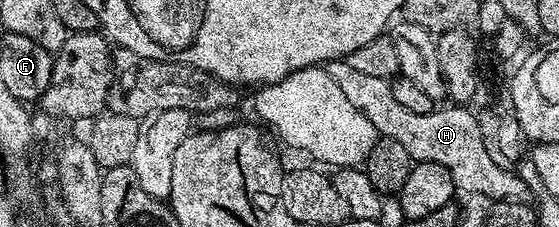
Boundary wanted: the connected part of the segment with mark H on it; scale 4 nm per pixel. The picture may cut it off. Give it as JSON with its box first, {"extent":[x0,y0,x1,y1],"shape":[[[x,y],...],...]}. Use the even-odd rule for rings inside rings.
{"extent":[325,59,528,202],"shape":[[[335,59],[328,62],[325,69],[331,79],[341,88],[345,98],[366,116],[371,129],[376,130],[380,138],[397,140],[397,144],[402,144],[405,147],[405,152],[409,152],[412,163],[432,162],[433,164],[441,164],[441,168],[445,168],[449,172],[456,191],[462,192],[464,195],[480,194],[481,196],[489,196],[492,200],[502,200],[504,202],[517,202],[528,197],[527,185],[519,179],[518,173],[515,170],[497,168],[497,164],[490,158],[489,152],[485,152],[485,140],[481,140],[478,117],[474,113],[470,114],[466,105],[447,104],[444,110],[432,108],[432,110],[424,114],[409,112],[409,108],[403,107],[394,99],[391,82],[388,79],[366,75],[365,72],[350,67],[346,59]]]}

